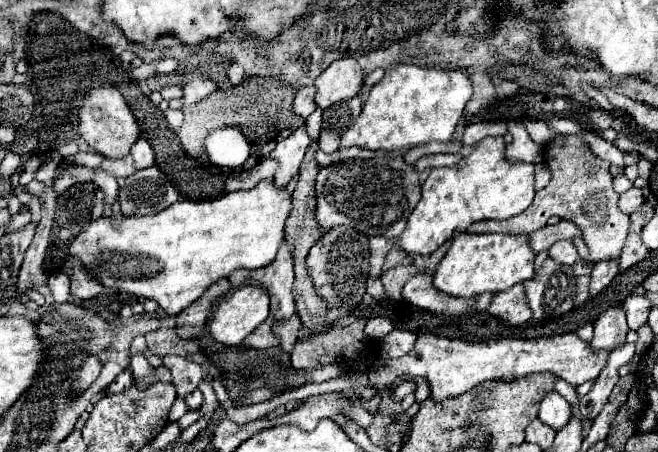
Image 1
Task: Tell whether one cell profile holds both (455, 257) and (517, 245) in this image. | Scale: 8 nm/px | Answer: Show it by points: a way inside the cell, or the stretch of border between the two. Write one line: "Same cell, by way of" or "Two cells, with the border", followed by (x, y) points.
Same cell, by way of (477, 256)

